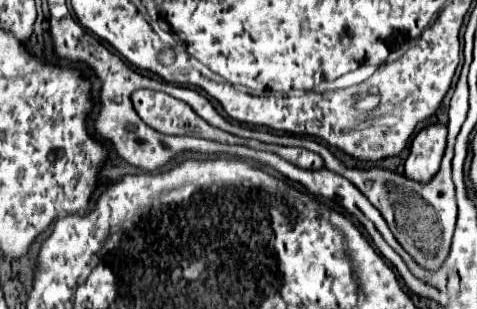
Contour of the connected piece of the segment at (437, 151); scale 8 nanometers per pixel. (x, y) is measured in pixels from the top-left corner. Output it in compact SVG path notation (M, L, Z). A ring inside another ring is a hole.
M430 125L422 129L410 147L406 159L406 177L418 183L428 183L440 169L440 161L446 149L446 127Z

